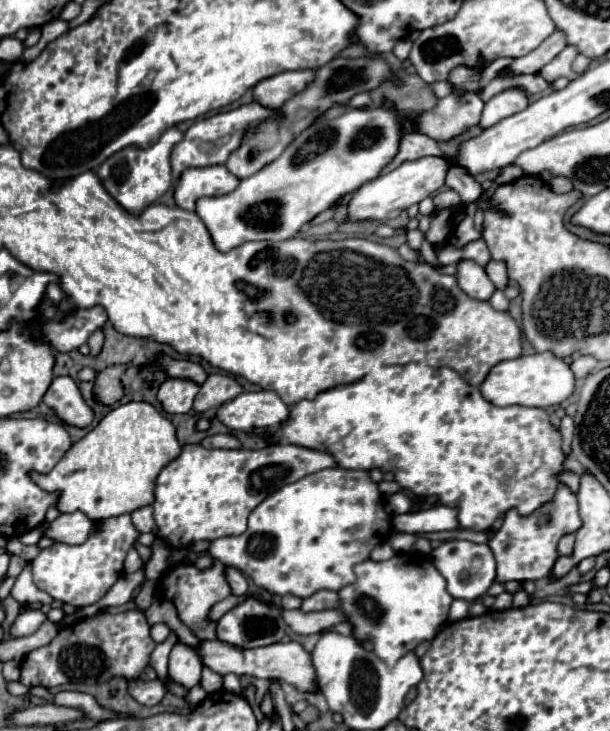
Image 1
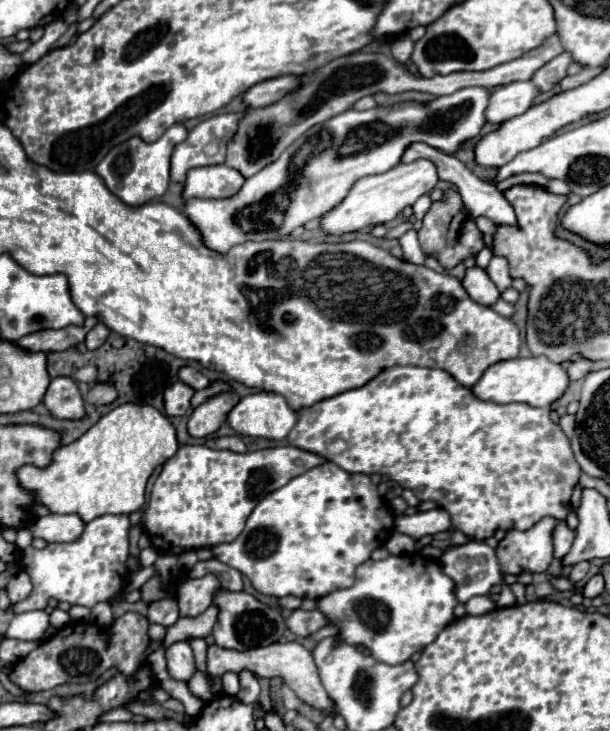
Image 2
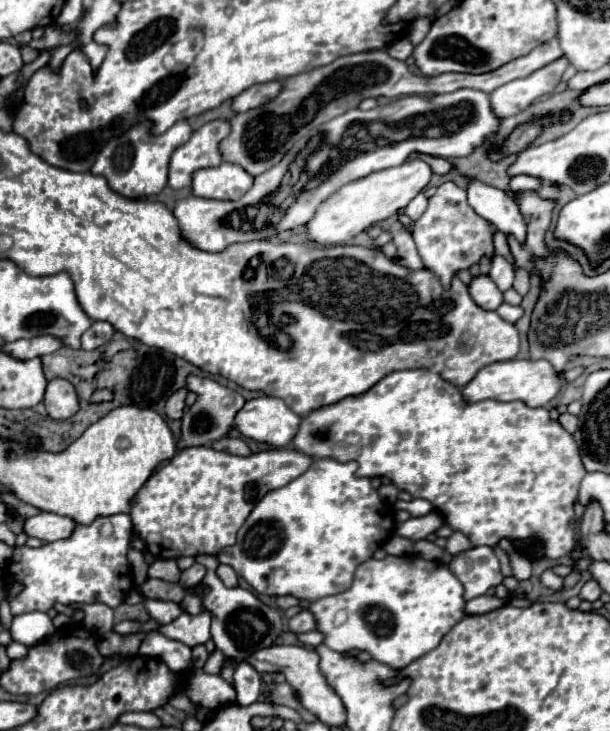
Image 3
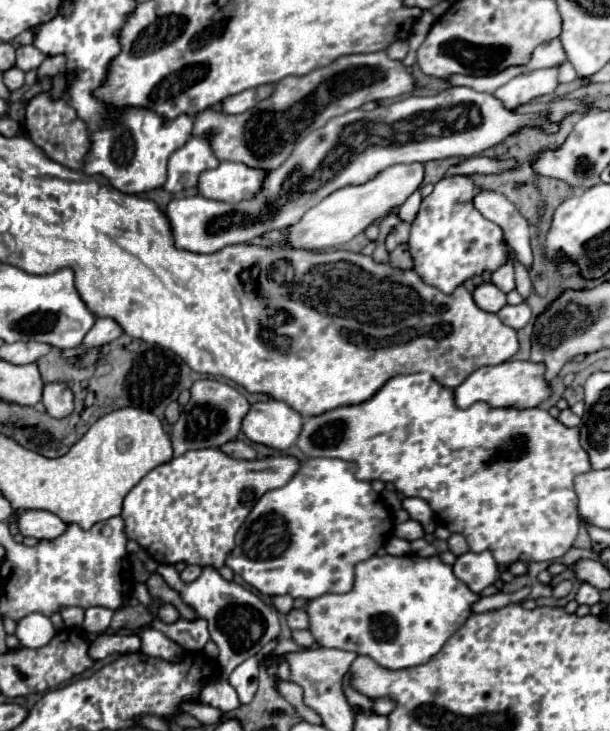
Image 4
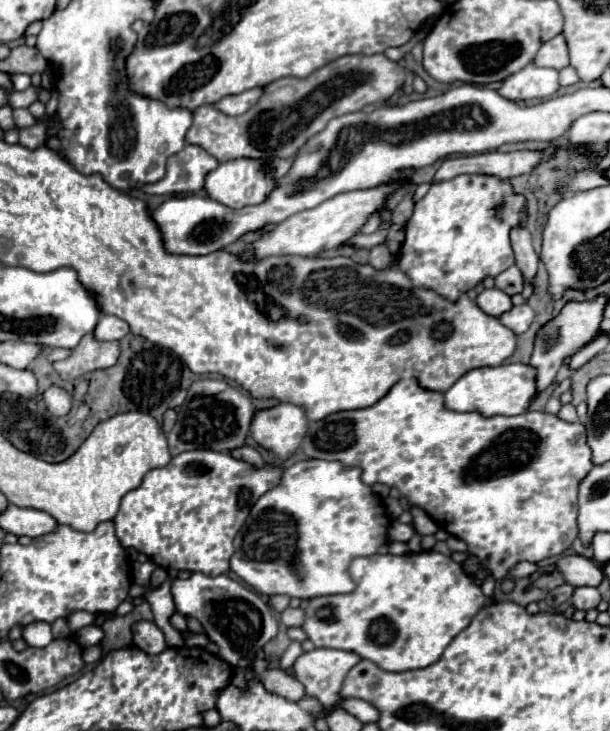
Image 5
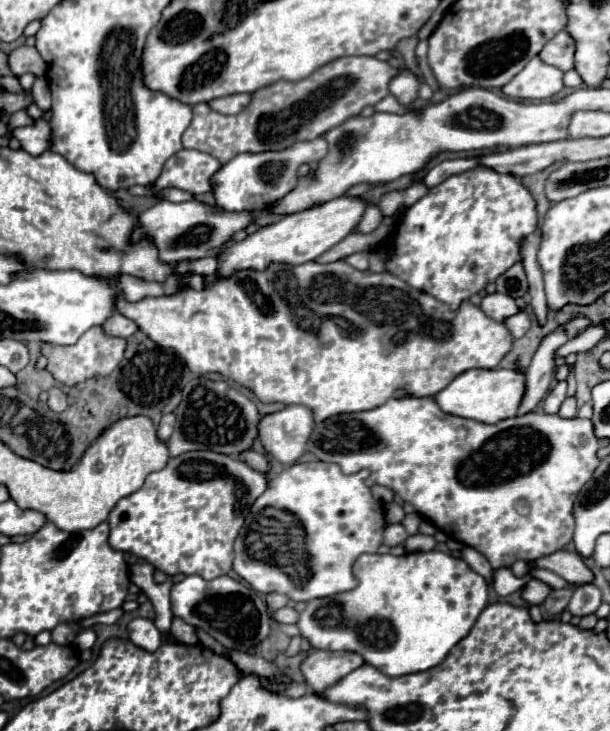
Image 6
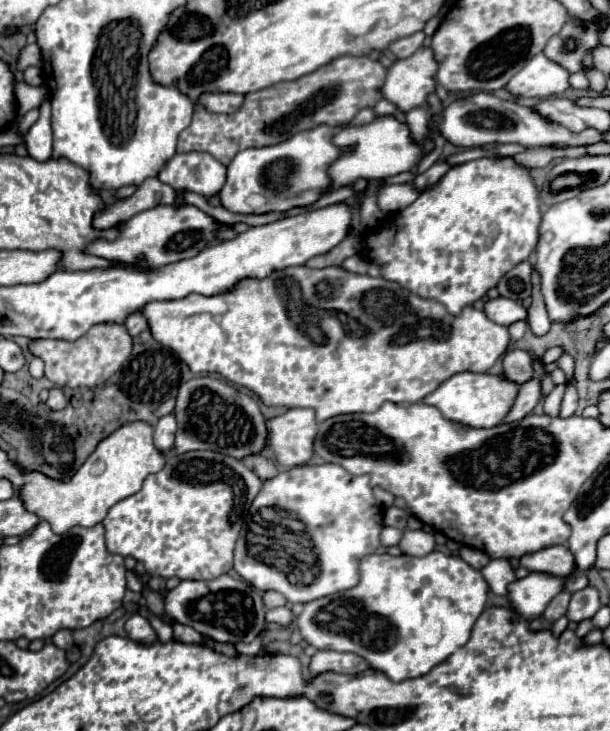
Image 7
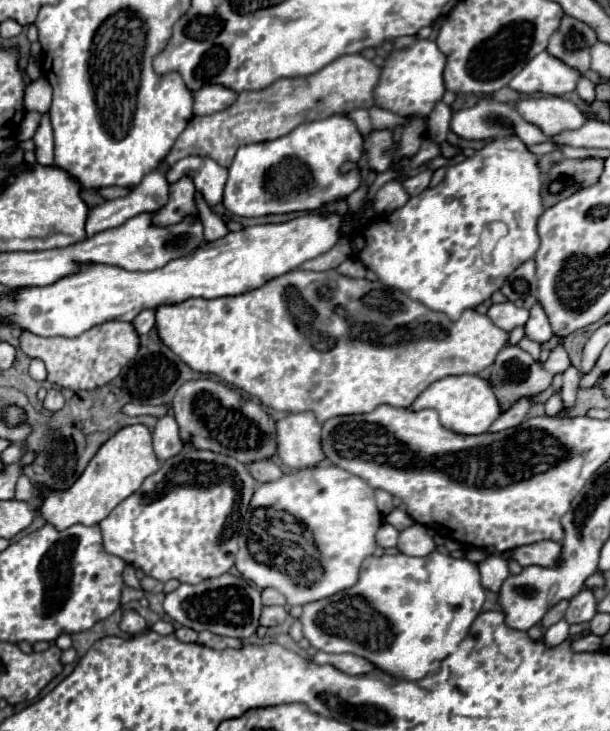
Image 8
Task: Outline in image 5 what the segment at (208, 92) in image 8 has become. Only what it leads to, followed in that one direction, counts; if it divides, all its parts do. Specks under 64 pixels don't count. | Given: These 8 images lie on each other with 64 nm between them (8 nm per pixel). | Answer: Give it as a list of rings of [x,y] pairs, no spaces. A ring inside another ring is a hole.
[[[252,88],[252,90],[246,90],[242,94],[234,94],[234,96],[226,96],[222,98],[220,102],[216,102],[214,106],[224,112],[224,114],[230,114],[230,116],[238,116],[238,114],[244,114],[252,104],[256,104],[256,100],[260,98],[260,92],[264,92],[262,88]]]

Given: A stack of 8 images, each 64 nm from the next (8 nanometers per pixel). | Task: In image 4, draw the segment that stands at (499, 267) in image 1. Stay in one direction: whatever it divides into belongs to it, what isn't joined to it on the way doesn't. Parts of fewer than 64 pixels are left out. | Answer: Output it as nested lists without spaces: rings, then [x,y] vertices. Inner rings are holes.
[[[510,262],[502,264],[496,272],[492,272],[492,282],[502,290],[502,292],[510,292],[514,290],[514,268]]]

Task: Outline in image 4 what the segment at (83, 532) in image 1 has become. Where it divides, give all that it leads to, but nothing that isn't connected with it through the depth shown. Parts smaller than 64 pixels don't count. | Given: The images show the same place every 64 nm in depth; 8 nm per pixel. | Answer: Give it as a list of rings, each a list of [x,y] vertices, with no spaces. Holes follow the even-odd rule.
[[[24,510],[18,512],[18,524],[22,536],[32,536],[38,540],[54,540],[62,536],[68,528],[66,522],[62,522],[56,514],[46,510]]]

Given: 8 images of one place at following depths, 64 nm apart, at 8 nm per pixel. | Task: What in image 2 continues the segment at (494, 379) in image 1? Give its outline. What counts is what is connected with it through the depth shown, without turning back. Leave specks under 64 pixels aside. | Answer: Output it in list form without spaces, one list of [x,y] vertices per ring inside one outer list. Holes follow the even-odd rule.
[[[530,356],[530,358],[514,358],[492,364],[476,386],[472,386],[472,392],[480,400],[496,402],[496,404],[510,404],[510,402],[522,402],[528,406],[550,406],[552,402],[560,400],[568,390],[570,378],[564,368],[564,364],[550,362],[546,356]]]

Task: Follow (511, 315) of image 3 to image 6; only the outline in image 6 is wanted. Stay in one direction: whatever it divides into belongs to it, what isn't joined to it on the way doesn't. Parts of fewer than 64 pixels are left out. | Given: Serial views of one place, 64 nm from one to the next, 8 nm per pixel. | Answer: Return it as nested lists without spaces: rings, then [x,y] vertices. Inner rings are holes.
[[[520,308],[520,312],[516,312],[516,316],[510,316],[508,320],[504,320],[506,328],[512,332],[514,338],[522,338],[528,328],[530,328],[530,312],[526,308]]]

